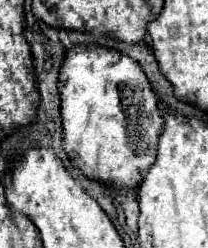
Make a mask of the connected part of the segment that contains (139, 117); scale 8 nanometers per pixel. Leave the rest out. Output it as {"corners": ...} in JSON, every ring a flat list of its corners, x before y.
{"corners":[[74,44,64,54,58,90,62,96,62,148,72,158,74,166,80,168,88,178,96,178,120,190,138,186,156,158,156,144,164,124,164,118,156,106,156,94,140,64,122,52,104,48,100,44]]}

